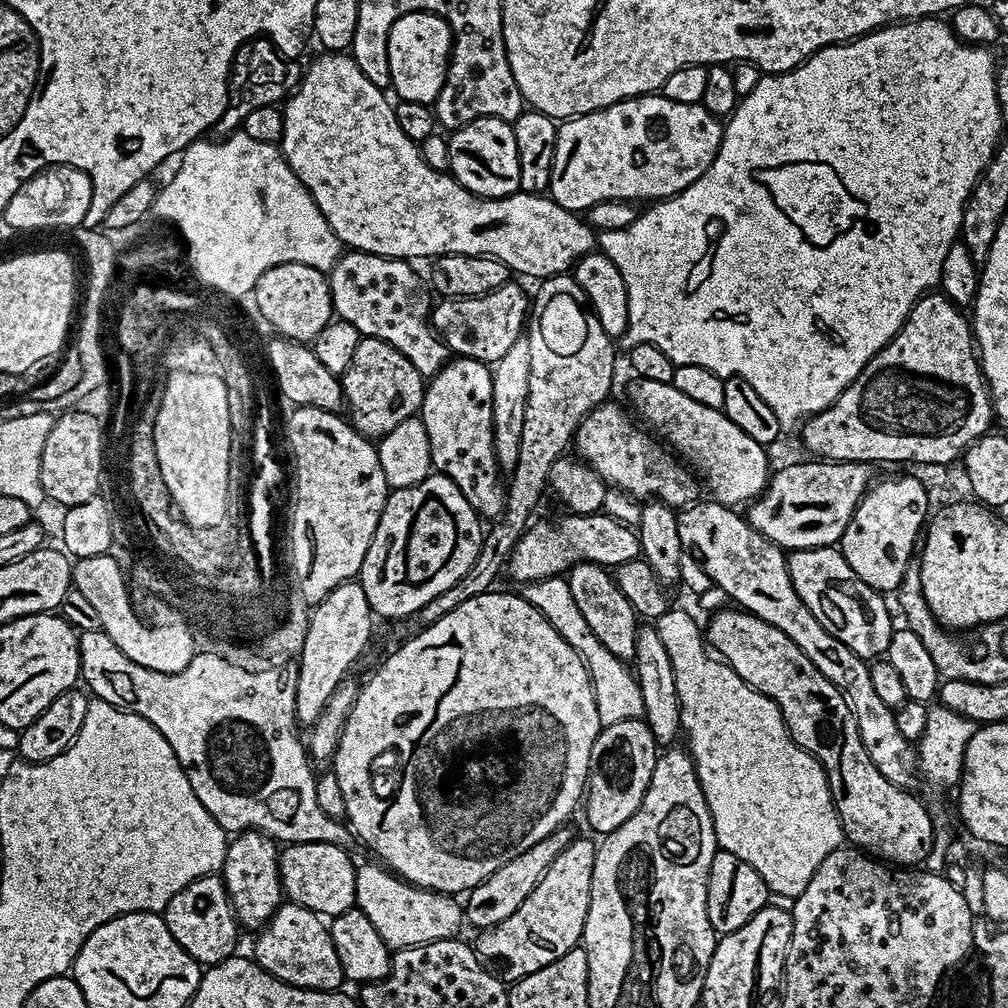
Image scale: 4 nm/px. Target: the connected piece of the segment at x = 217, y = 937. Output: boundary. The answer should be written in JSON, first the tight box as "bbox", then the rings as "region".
{"bbox":[162,875,237,966],"region":[[[219,875],[203,876],[178,890],[164,907],[162,915],[170,934],[174,934],[174,942],[202,966],[221,964],[237,951],[236,911],[232,909],[228,891]]]}

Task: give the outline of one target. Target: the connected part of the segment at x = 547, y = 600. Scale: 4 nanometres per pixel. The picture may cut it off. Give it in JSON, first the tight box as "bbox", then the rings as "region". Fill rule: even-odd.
{"bbox":[522,575,644,725],"region":[[[563,575],[551,576],[535,580],[533,584],[523,585],[522,595],[562,638],[580,655],[584,664],[588,668],[588,677],[592,680],[592,689],[594,690],[594,702],[598,706],[598,718],[601,725],[613,724],[614,722],[626,722],[627,720],[638,720],[644,715],[642,706],[642,690],[636,681],[636,673],[625,661],[618,659],[602,642],[598,642],[594,630],[582,618],[578,611],[578,606],[574,603],[574,598],[570,594],[570,586]]]}

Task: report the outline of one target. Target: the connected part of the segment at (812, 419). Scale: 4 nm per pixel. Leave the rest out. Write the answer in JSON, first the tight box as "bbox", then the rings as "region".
{"bbox":[802,294,994,464],"region":[[[926,294],[910,310],[906,322],[901,326],[900,332],[891,340],[886,347],[870,358],[870,362],[860,371],[858,378],[833,404],[826,410],[822,410],[817,416],[809,416],[803,421],[802,433],[804,432],[804,444],[809,448],[813,457],[835,462],[837,460],[855,460],[857,462],[873,462],[872,460],[889,460],[896,464],[899,460],[908,460],[912,464],[954,464],[963,457],[965,450],[972,445],[976,439],[985,435],[988,428],[994,424],[994,413],[992,411],[992,397],[988,395],[988,386],[984,382],[980,371],[980,361],[972,335],[972,325],[969,317],[955,304],[951,304],[943,294]]]}

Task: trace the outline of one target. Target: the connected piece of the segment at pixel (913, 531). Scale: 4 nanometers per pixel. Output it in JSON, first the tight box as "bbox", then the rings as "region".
{"bbox":[838,474,929,594],"region":[[[904,474],[893,480],[884,480],[881,484],[873,483],[860,499],[852,520],[840,536],[838,547],[862,582],[881,594],[895,593],[905,583],[908,559],[911,556],[913,559],[917,551],[922,529],[929,516],[926,490],[918,478]]]}

